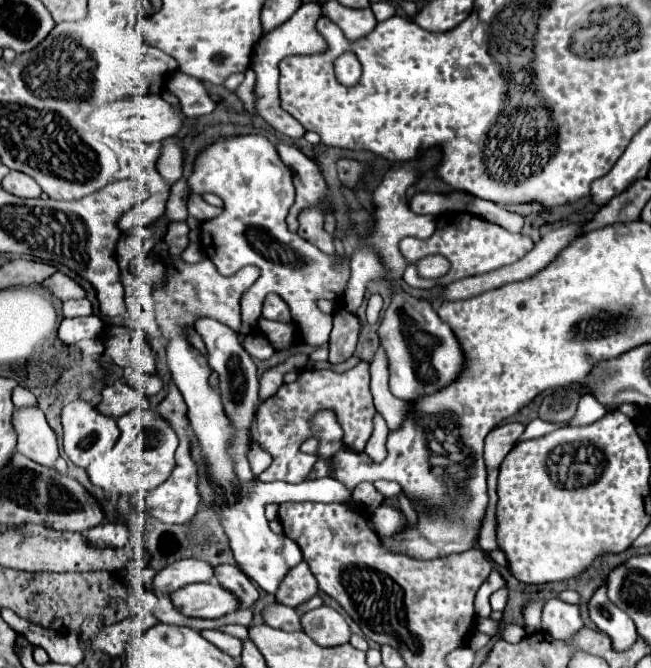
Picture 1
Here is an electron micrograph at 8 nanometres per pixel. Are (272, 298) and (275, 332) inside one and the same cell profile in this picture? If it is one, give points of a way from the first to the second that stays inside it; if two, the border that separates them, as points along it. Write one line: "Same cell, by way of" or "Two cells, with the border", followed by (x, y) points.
Two cells, with the border (261, 318), (276, 321), (279, 323), (284, 323), (287, 325), (293, 324)

